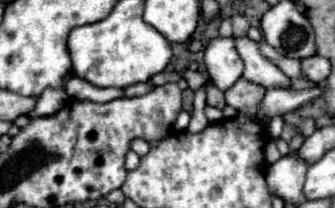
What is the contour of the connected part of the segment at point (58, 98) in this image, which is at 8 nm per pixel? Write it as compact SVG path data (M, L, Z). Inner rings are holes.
M46 88L40 98L36 100L36 106L34 110L30 110L30 114L26 114L28 118L38 118L38 116L52 116L56 114L64 102L68 100L66 92L64 90L54 90L54 88Z

